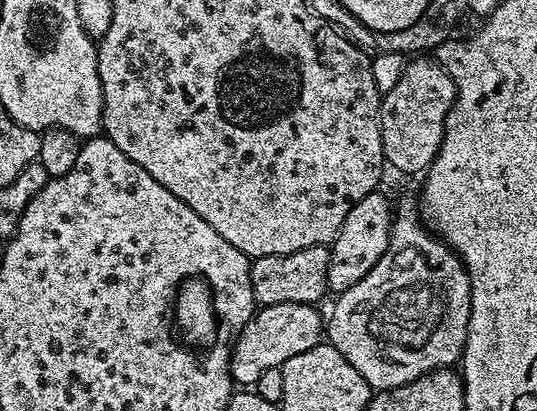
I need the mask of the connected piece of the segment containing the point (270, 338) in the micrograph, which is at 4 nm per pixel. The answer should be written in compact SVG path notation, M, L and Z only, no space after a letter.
M278 303L276 305L263 305L255 312L254 316L248 319L248 323L238 332L232 342L230 351L229 374L239 386L257 386L260 375L266 369L281 369L292 355L300 355L300 351L308 351L316 347L324 337L324 317L317 313L313 304L304 303Z

